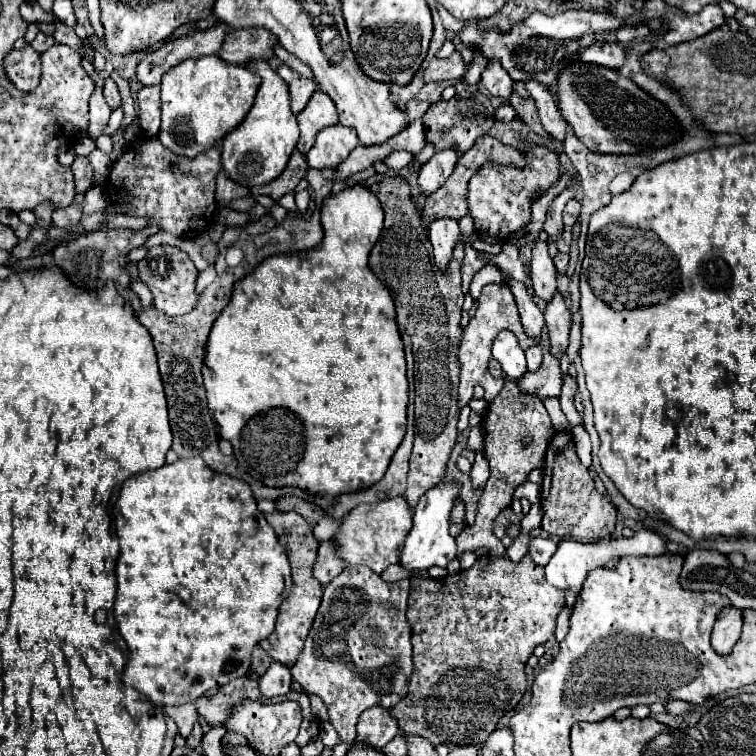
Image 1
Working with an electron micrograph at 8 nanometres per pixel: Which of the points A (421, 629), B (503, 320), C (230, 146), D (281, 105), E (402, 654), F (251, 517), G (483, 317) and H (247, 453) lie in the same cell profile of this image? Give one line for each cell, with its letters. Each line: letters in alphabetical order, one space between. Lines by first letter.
A
B G
C D
E
F
H

